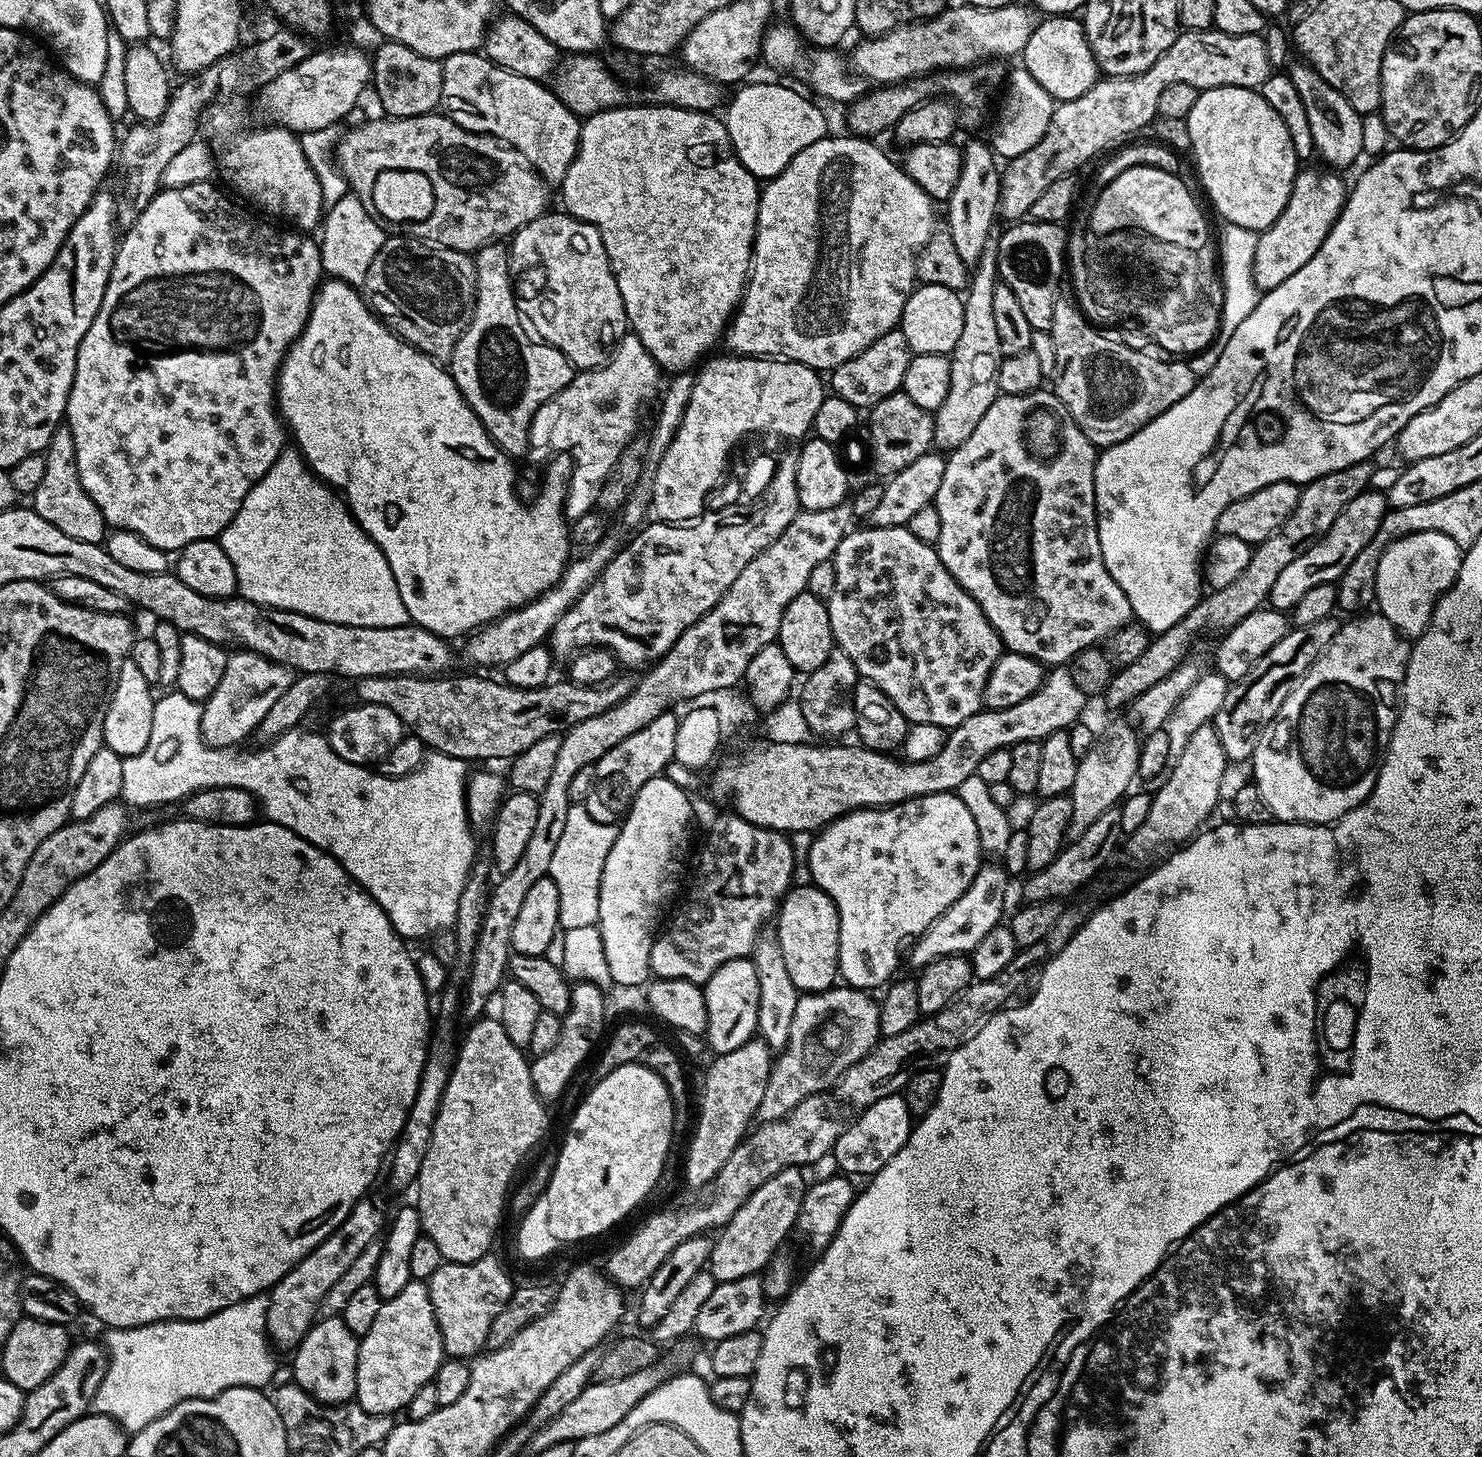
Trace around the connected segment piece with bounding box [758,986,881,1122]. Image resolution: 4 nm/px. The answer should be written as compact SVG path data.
M833 986L826 992L801 995L798 1007L794 1010L794 1022L790 1022L788 1047L775 1057L766 1094L762 1094L758 1113L761 1121L780 1120L806 1098L832 1087L849 1064L861 1060L878 1043L881 1039L880 1004L868 996L871 995L867 991L847 986Z

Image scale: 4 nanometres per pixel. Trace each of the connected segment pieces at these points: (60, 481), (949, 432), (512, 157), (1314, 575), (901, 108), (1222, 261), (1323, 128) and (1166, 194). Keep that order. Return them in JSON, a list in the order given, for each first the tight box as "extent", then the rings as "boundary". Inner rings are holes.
[{"extent":[30,426,106,544],"boundary":[[[67,426],[54,430],[48,447],[42,453],[46,462],[46,470],[42,474],[42,483],[30,497],[30,507],[50,526],[62,530],[70,538],[78,538],[78,542],[94,542],[104,544],[106,540],[106,525],[102,518],[102,510],[94,506],[94,498],[82,490],[82,482],[78,478],[78,466],[74,458],[74,436]]]},{"extent":[934,242,1004,450],"boundary":[[[990,242],[982,250],[982,258],[970,272],[968,287],[963,293],[964,309],[962,310],[962,335],[959,336],[954,350],[950,354],[950,391],[946,394],[946,402],[934,413],[934,444],[937,449],[951,450],[962,446],[966,438],[978,427],[978,422],[986,415],[986,410],[994,406],[997,396],[1001,395],[998,386],[998,370],[1004,361],[1002,342],[998,342],[998,329],[994,322],[994,286],[998,282],[998,246]]]},{"extent":[334,111,549,254],"boundary":[[[439,111],[410,118],[393,116],[383,119],[368,120],[361,128],[345,131],[336,141],[334,159],[336,167],[340,169],[351,189],[362,172],[362,150],[368,150],[368,142],[388,142],[390,171],[392,166],[394,170],[404,166],[404,172],[414,172],[426,178],[423,187],[430,193],[430,207],[426,218],[420,220],[418,230],[410,230],[410,238],[431,238],[437,245],[445,248],[475,254],[488,244],[511,237],[522,226],[534,222],[534,218],[544,215],[549,207],[549,185],[544,183],[544,179],[534,171],[530,162],[526,162],[519,150],[503,140],[495,140],[493,136],[484,136],[480,132],[468,132]]]},{"extent":[1268,490,1389,613],"boundary":[[[1369,490],[1358,494],[1358,498],[1354,498],[1354,502],[1350,502],[1346,510],[1342,510],[1342,514],[1338,514],[1334,526],[1326,530],[1322,539],[1313,542],[1305,552],[1298,554],[1298,558],[1294,558],[1294,562],[1290,562],[1290,566],[1282,569],[1282,574],[1278,574],[1270,590],[1268,604],[1282,613],[1287,613],[1294,606],[1298,606],[1299,600],[1309,590],[1314,590],[1314,586],[1336,584],[1346,566],[1350,566],[1350,562],[1358,558],[1358,554],[1370,542],[1370,538],[1378,534],[1378,526],[1382,526],[1382,518],[1388,513],[1389,507],[1385,493]]]},{"extent":[847,59,1006,138],"boundary":[[[999,59],[986,60],[973,64],[970,68],[955,70],[941,70],[935,74],[919,77],[915,80],[893,84],[891,86],[876,86],[865,91],[864,95],[847,105],[849,133],[865,138],[876,138],[879,132],[895,129],[902,114],[911,108],[917,108],[929,98],[950,98],[951,103],[958,109],[958,120],[961,125],[976,128],[984,120],[988,112],[988,103],[992,95],[1001,91],[1006,80],[1006,68],[1003,68]]]},{"extent":[1190,223,1262,378],"boundary":[[[1225,223],[1223,227],[1220,232],[1220,244],[1218,243],[1218,275],[1224,286],[1224,304],[1220,308],[1220,326],[1215,342],[1209,344],[1203,352],[1195,353],[1191,357],[1190,363],[1197,378],[1202,378],[1207,372],[1214,370],[1214,362],[1218,362],[1221,346],[1230,342],[1234,330],[1238,330],[1238,325],[1244,321],[1246,314],[1250,314],[1250,310],[1254,310],[1262,295],[1252,273],[1257,233],[1246,230],[1246,226]]]},{"extent":[1286,62,1365,170],"boundary":[[[1297,62],[1292,69],[1287,69],[1286,75],[1294,82],[1298,95],[1302,97],[1302,106],[1306,106],[1306,115],[1310,121],[1310,134],[1314,138],[1315,155],[1321,156],[1323,163],[1332,170],[1344,170],[1347,164],[1352,164],[1360,156],[1364,148],[1365,117],[1350,106],[1350,102],[1318,70],[1310,65]]]},{"extent":[1088,166,1209,248],"boundary":[[[1150,166],[1126,170],[1118,174],[1118,178],[1110,182],[1110,186],[1095,193],[1096,201],[1092,204],[1088,220],[1100,231],[1119,232],[1121,224],[1136,224],[1166,240],[1176,240],[1176,244],[1188,244],[1188,248],[1196,248],[1196,244],[1209,244],[1208,220],[1204,217],[1199,202],[1192,197],[1191,190],[1180,178],[1175,172]]]}]

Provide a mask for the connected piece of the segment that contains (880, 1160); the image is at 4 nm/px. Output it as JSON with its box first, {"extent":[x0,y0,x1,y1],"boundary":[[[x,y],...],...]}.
{"extent":[830,1095,914,1178],"boundary":[[[903,1095],[878,1098],[874,1106],[870,1106],[861,1114],[845,1132],[840,1135],[838,1142],[830,1153],[831,1159],[836,1159],[836,1164],[841,1173],[849,1177],[864,1176],[871,1178],[875,1172],[882,1170],[902,1146],[906,1146],[906,1138],[912,1133],[914,1117],[912,1111],[906,1106]]]}

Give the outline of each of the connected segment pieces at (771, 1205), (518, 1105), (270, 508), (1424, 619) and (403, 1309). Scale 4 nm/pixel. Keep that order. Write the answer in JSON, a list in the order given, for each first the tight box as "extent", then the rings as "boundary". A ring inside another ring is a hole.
[{"extent":[710,1168,806,1282],"boundary":[[[783,1168],[774,1178],[762,1182],[750,1198],[742,1206],[738,1206],[738,1214],[730,1218],[730,1222],[719,1229],[712,1245],[710,1271],[717,1282],[734,1282],[734,1278],[746,1278],[763,1273],[772,1263],[772,1257],[781,1251],[780,1243],[789,1235],[793,1235],[798,1218],[798,1210],[802,1210],[802,1198],[806,1191],[805,1173],[798,1168]]]},{"extent":[414,1018,548,1264],"boundary":[[[481,1018],[471,1025],[472,1028],[463,1036],[458,1044],[456,1061],[450,1074],[450,1082],[446,1082],[446,1090],[442,1096],[442,1106],[438,1106],[438,1116],[434,1118],[434,1130],[428,1139],[426,1146],[426,1158],[422,1158],[422,1170],[416,1175],[415,1191],[420,1191],[414,1200],[414,1206],[420,1212],[420,1231],[430,1238],[442,1250],[442,1258],[449,1264],[461,1264],[462,1262],[474,1262],[478,1258],[489,1255],[493,1251],[492,1243],[496,1240],[496,1231],[500,1228],[500,1219],[504,1216],[504,1203],[508,1200],[508,1187],[524,1160],[524,1155],[539,1142],[548,1128],[548,1112],[545,1101],[534,1090],[532,1085],[532,1066],[529,1057],[506,1035],[506,1030],[501,1026],[499,1019]]]},{"extent":[218,447,409,626],"boundary":[[[285,447],[278,454],[274,466],[264,475],[260,481],[246,494],[238,514],[226,526],[226,530],[218,537],[222,550],[226,550],[226,558],[234,562],[236,571],[236,586],[239,595],[245,600],[261,604],[267,608],[281,608],[298,614],[306,614],[310,618],[318,618],[322,622],[338,622],[342,626],[402,626],[409,623],[408,611],[402,603],[402,594],[398,594],[398,582],[394,582],[394,573],[386,562],[386,554],[378,547],[362,530],[362,526],[352,516],[344,502],[344,497],[339,495],[335,488],[328,487],[323,480],[319,480],[308,468],[304,457],[296,451],[295,447]]]},{"extent":[1375,531,1463,640],"boundary":[[[1419,531],[1392,541],[1379,559],[1375,574],[1375,596],[1379,613],[1402,636],[1415,640],[1428,628],[1433,610],[1444,593],[1456,581],[1463,560],[1463,549],[1449,535],[1438,531]]]},{"extent":[355,1279,446,1416],"boundary":[[[412,1279],[394,1298],[383,1301],[370,1330],[359,1341],[355,1403],[375,1416],[403,1413],[410,1398],[432,1383],[446,1359],[427,1283]]]}]

